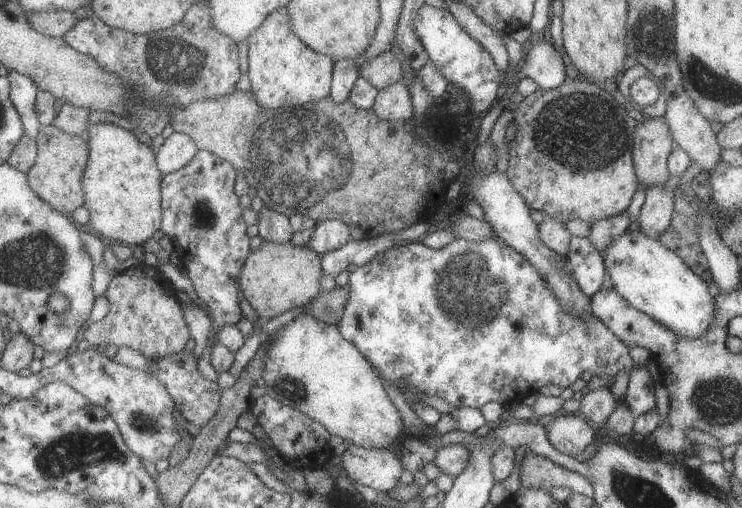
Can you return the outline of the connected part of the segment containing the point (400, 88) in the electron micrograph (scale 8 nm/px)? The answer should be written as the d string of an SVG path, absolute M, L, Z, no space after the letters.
M399 81L380 90L374 109L384 121L409 120L413 118L414 102L409 87Z

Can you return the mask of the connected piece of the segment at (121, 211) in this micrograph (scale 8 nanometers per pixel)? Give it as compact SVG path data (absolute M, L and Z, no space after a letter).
M90 124L90 159L84 172L85 207L89 210L88 228L117 243L135 247L147 242L162 228L164 210L162 183L164 173L159 168L155 152L137 135L117 124Z

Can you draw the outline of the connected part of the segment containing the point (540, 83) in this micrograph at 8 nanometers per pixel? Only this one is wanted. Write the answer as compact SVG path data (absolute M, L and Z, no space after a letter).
M545 35L534 38L516 71L519 78L531 78L540 89L555 88L566 79L563 60Z

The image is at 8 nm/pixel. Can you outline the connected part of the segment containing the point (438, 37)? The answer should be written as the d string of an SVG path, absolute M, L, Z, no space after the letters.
M429 4L423 5L415 17L414 27L430 54L430 60L439 66L446 81L468 94L470 109L480 117L491 109L499 99L504 78L491 55L457 24L447 10L442 11Z

